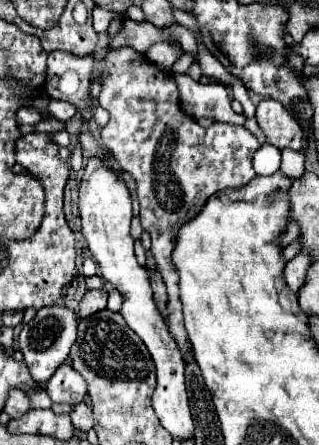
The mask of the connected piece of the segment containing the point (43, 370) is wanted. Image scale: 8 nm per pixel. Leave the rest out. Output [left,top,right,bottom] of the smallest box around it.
[19,306,77,384]

